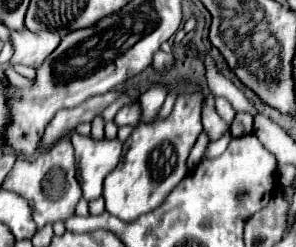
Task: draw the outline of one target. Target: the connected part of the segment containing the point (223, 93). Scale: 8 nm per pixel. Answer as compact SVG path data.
M206 55L206 59L204 59L204 66L208 87L215 97L220 96L226 98L237 112L246 111L252 113L253 117L256 116L256 109L244 93L238 89L232 81L218 73L214 61L212 61L208 55Z

